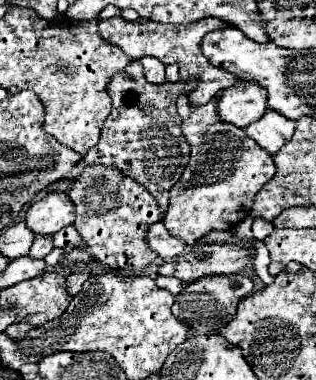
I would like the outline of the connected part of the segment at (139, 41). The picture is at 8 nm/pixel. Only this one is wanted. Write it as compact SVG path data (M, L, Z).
M111 17L107 21L99 21L101 37L105 37L105 41L111 41L113 45L121 47L131 59L141 59L145 55L151 55L151 57L157 57L161 63L179 63L181 79L199 77L201 79L199 87L189 95L189 101L193 105L209 103L219 91L227 89L239 81L237 75L213 67L207 61L207 57L201 53L203 37L209 31L215 31L221 27L225 27L225 23L219 19L201 19L201 21L195 21L189 25L163 25L163 23L155 23L155 21L141 19L141 17L137 21L125 21L123 17Z

